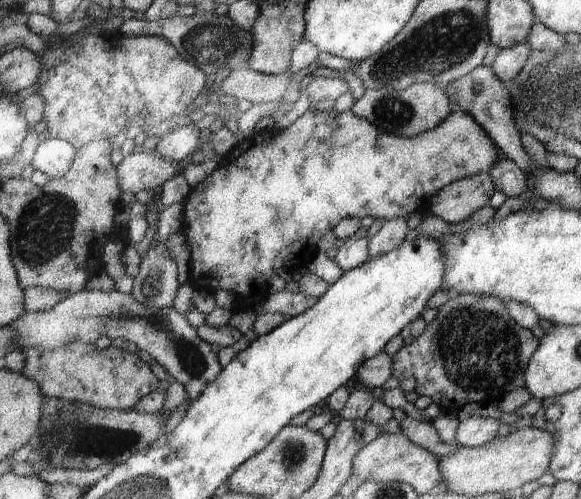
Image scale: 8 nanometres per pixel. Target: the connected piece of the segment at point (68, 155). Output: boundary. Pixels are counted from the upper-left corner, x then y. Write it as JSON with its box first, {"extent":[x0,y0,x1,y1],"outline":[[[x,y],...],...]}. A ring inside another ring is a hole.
{"extent":[31,138,77,179],"outline":[[[49,138],[40,143],[31,165],[51,179],[64,178],[72,170],[76,154],[77,148],[71,142],[61,138]]]}

